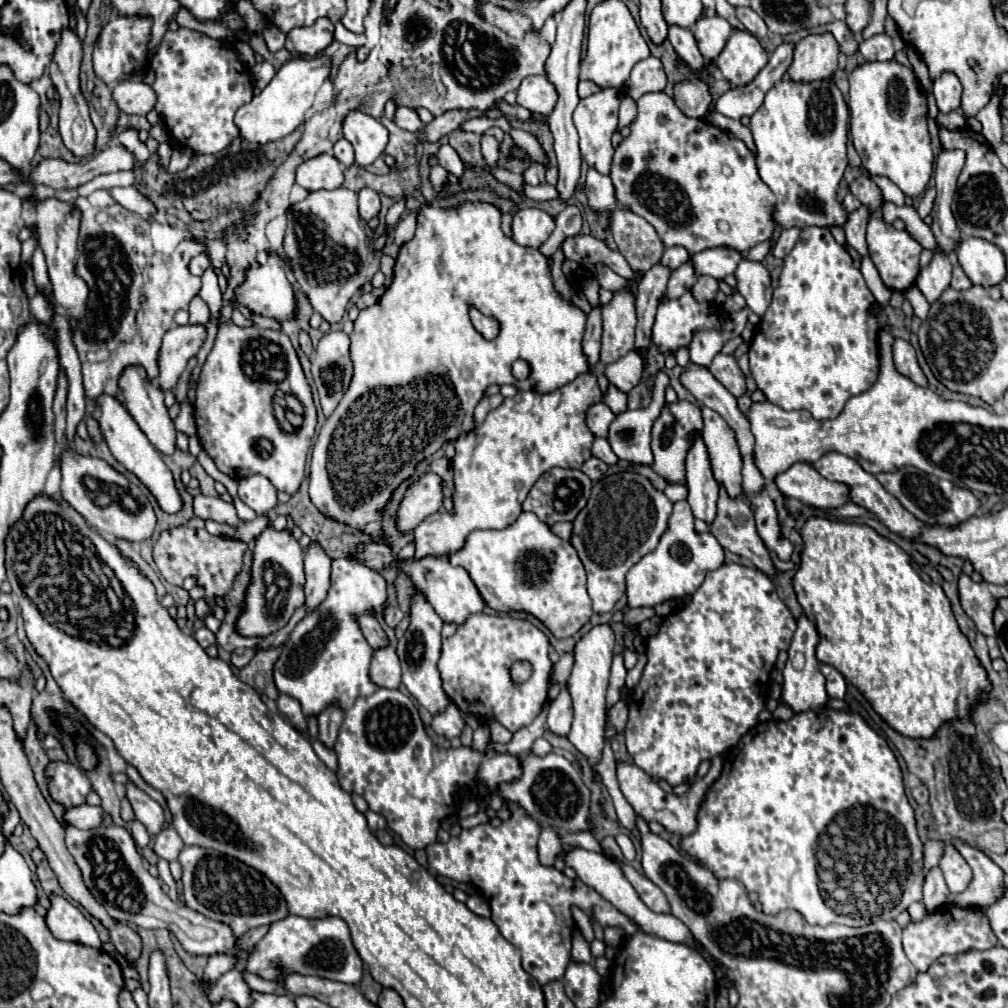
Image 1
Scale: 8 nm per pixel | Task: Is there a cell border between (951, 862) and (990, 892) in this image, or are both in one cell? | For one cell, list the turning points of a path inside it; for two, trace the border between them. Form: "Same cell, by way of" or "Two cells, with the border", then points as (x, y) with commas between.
Two cells, with the border (950, 843), (973, 871), (973, 880), (971, 880), (967, 891), (957, 895), (951, 894)

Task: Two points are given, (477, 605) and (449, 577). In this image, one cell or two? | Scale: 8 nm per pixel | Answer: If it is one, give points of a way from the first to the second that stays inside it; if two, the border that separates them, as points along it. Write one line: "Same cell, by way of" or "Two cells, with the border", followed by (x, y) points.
Same cell, by way of (462, 594)

